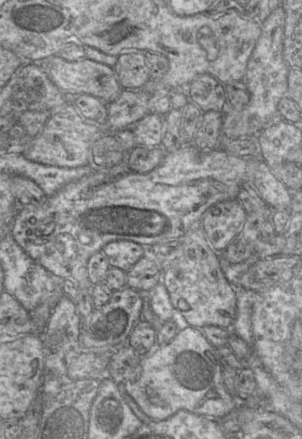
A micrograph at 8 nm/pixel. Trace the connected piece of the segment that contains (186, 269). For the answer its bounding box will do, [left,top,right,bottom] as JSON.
[162,220,236,329]

